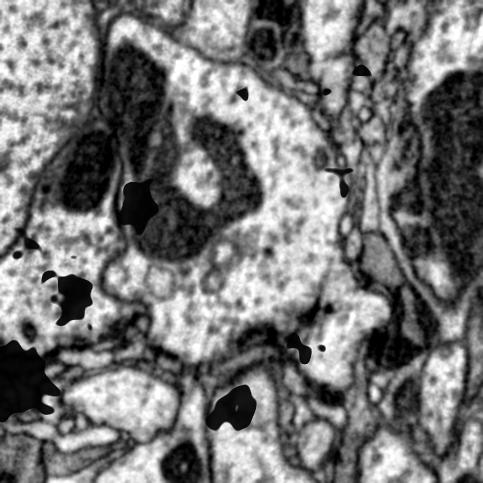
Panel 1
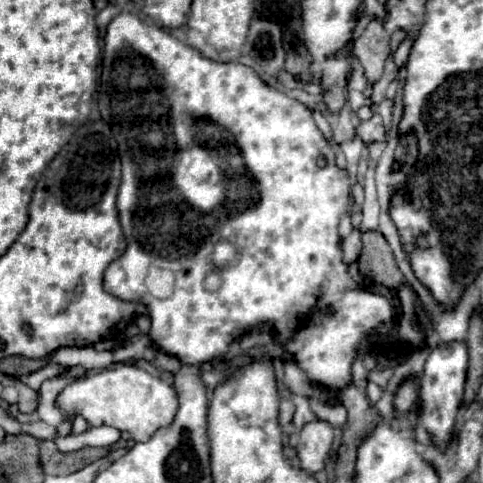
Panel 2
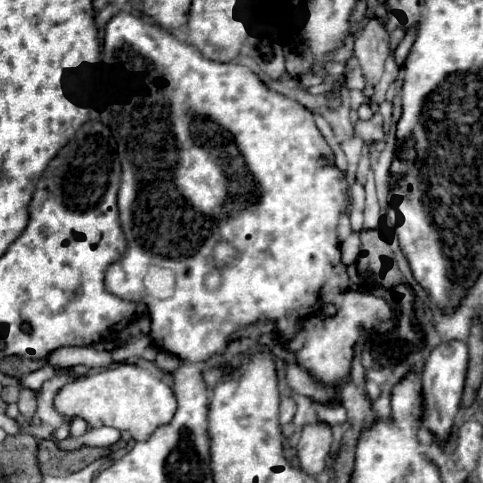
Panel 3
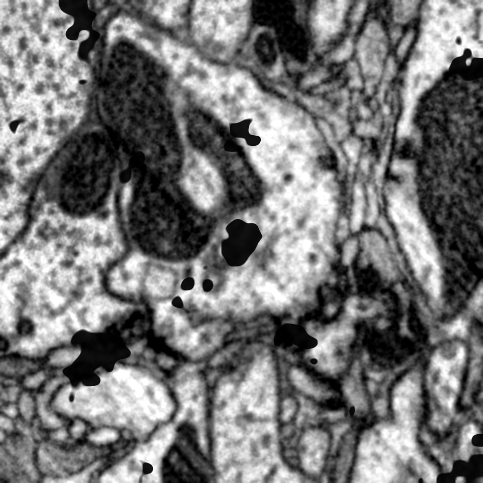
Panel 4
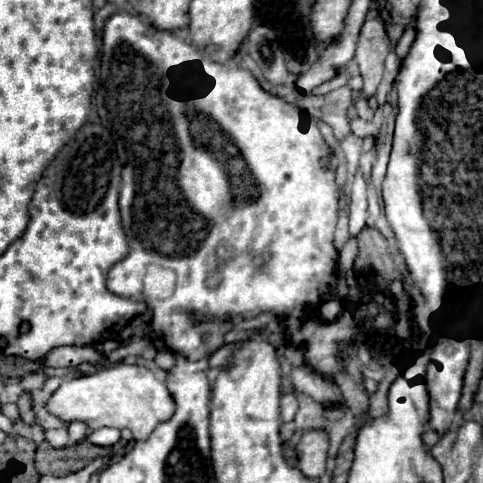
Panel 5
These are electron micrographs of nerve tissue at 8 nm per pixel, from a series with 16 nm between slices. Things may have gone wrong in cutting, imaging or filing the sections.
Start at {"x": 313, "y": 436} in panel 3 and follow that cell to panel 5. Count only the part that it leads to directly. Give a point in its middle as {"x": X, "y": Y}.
{"x": 312, "y": 450}

